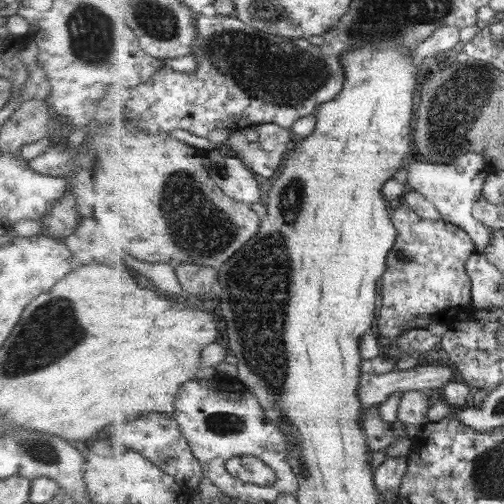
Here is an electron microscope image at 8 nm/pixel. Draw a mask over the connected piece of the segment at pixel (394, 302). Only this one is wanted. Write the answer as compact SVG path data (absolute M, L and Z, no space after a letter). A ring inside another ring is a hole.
M399 201L391 206L391 218L395 222L395 226L398 228L398 239L391 250L390 255L388 256L388 267L387 272L382 276L383 284L380 285L380 295L383 297L382 304L379 308L379 324L376 325L376 328L379 330L379 335L382 335L385 338L396 338L405 335L407 331L413 329L426 329L429 325L434 324L435 322L442 324L452 324L455 318L459 313L463 311L468 311L472 308L473 297L472 297L472 280L470 273L466 271L467 261L476 253L475 244L473 240L469 238L466 230L463 230L459 225L451 224L445 220L429 220L418 215L418 212L415 212L406 202Z

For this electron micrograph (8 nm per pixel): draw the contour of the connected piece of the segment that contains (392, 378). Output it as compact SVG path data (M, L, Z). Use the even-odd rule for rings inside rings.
M417 362L413 369L392 371L384 374L362 374L358 388L363 408L383 404L393 392L429 391L433 388L443 389L458 379L458 372L453 365L445 362L423 364Z

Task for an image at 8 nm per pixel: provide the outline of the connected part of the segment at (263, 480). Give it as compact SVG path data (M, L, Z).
M255 456L235 457L226 462L227 470L239 480L259 485L271 486L277 473Z

